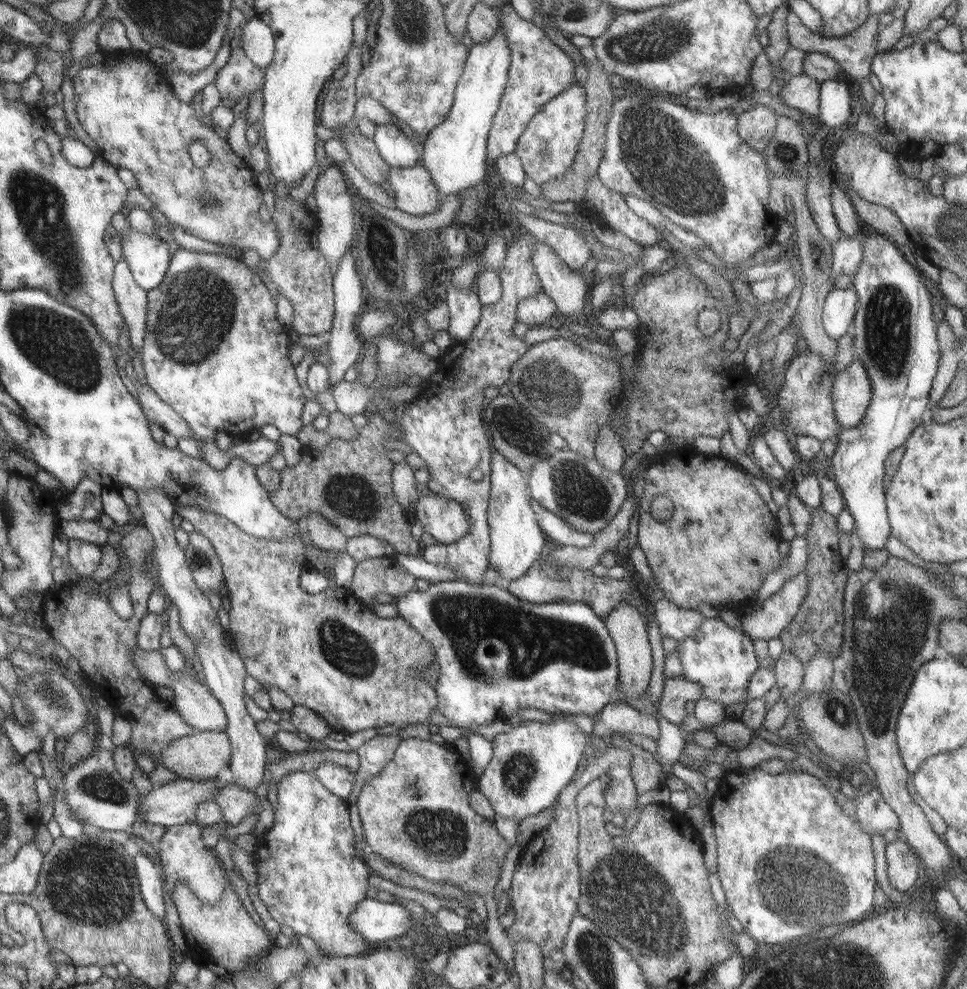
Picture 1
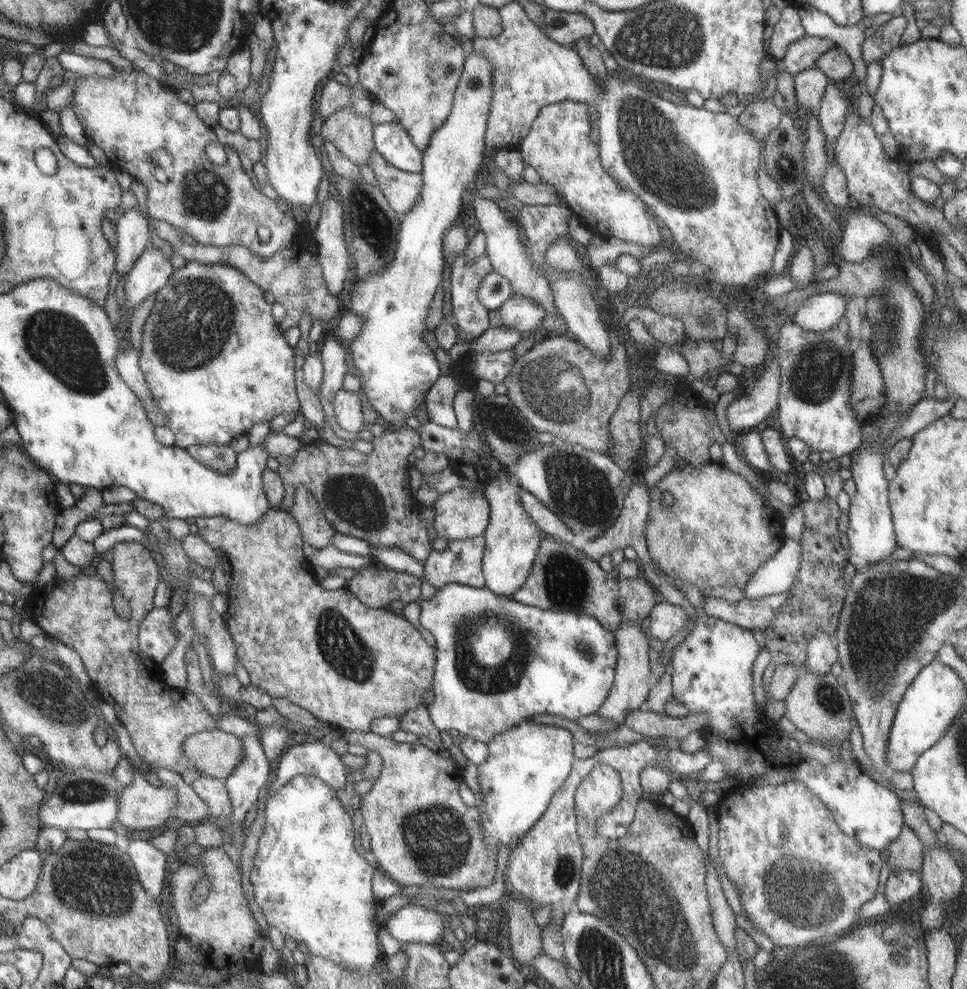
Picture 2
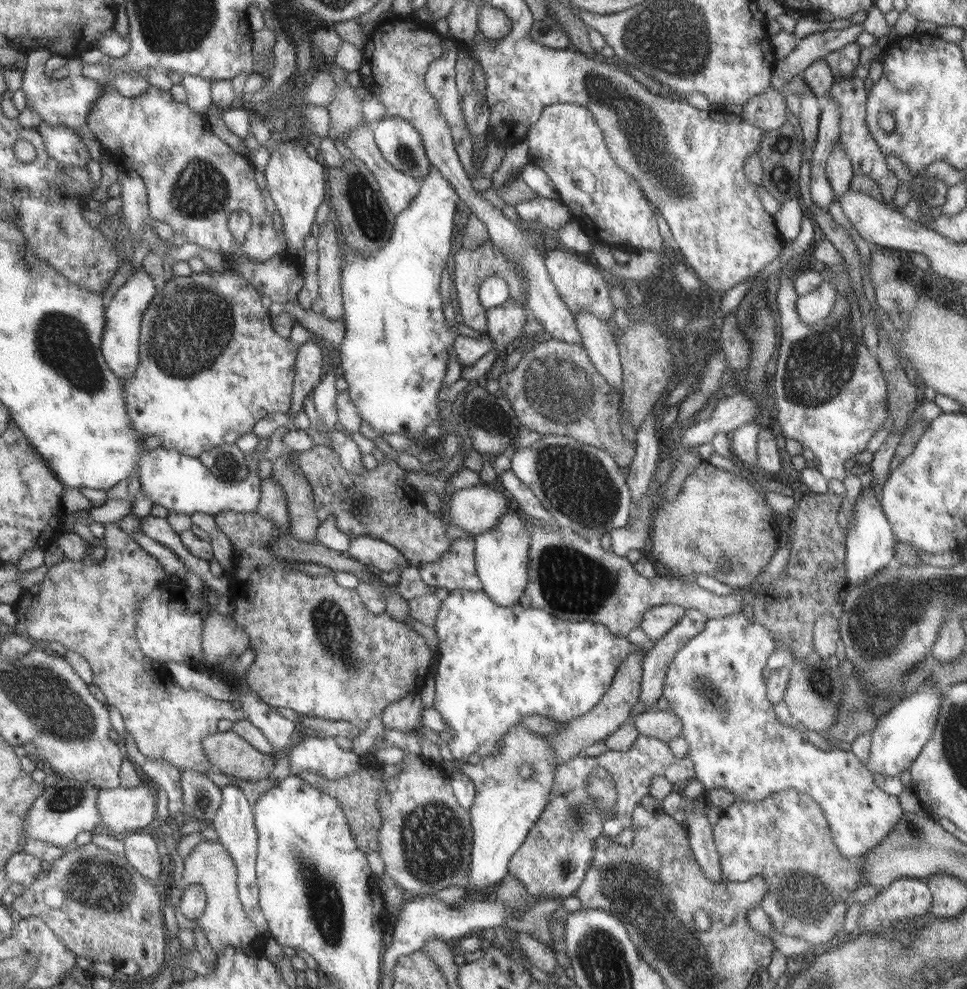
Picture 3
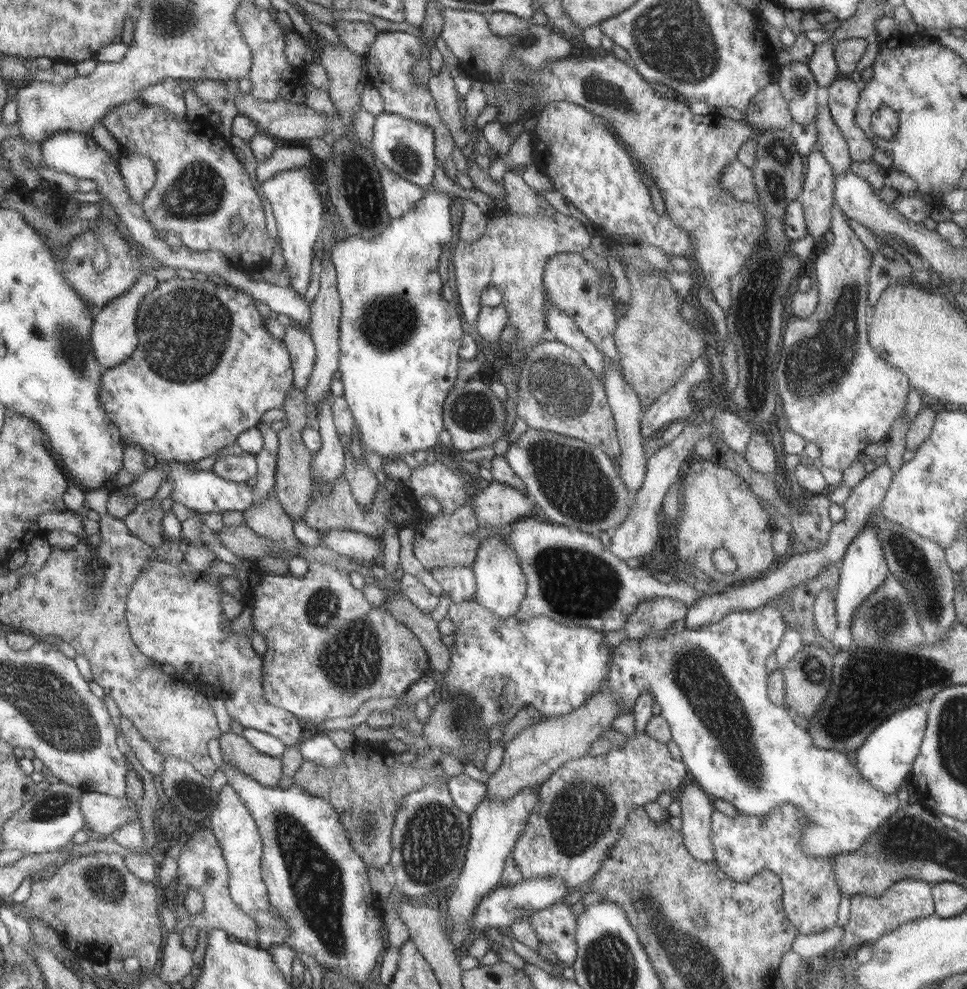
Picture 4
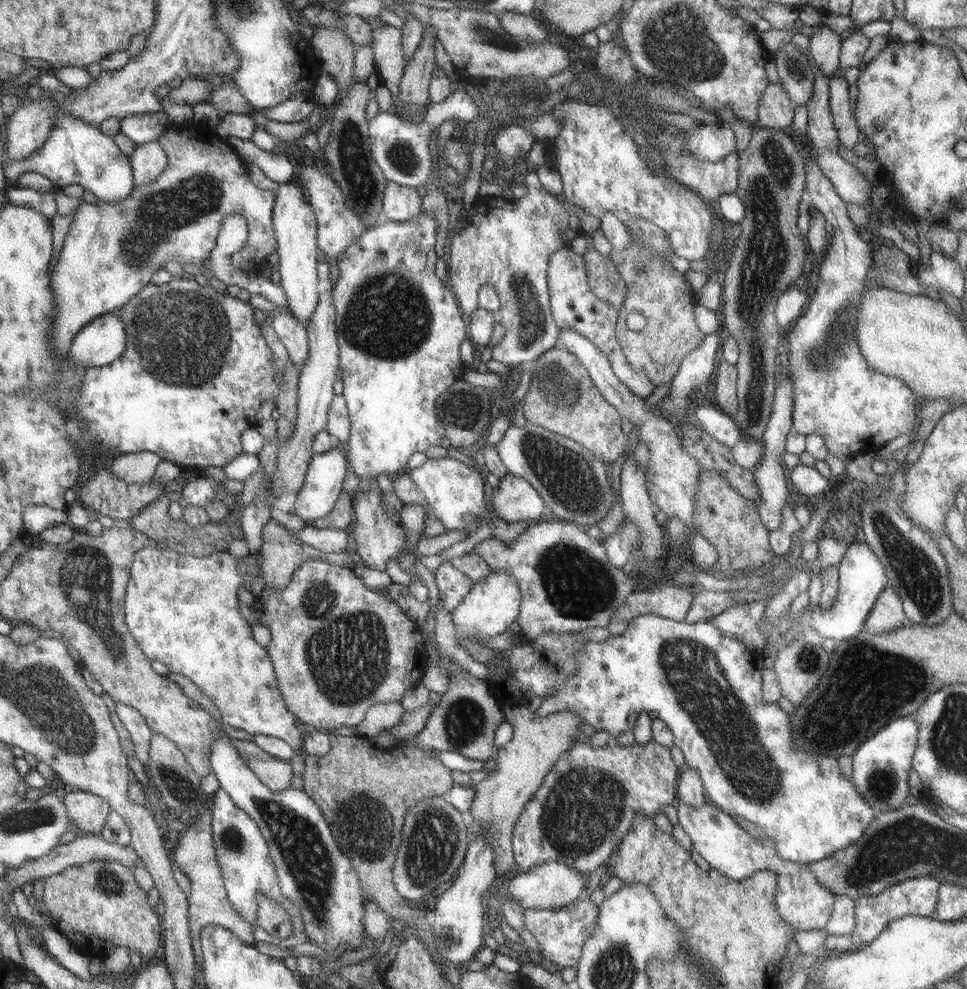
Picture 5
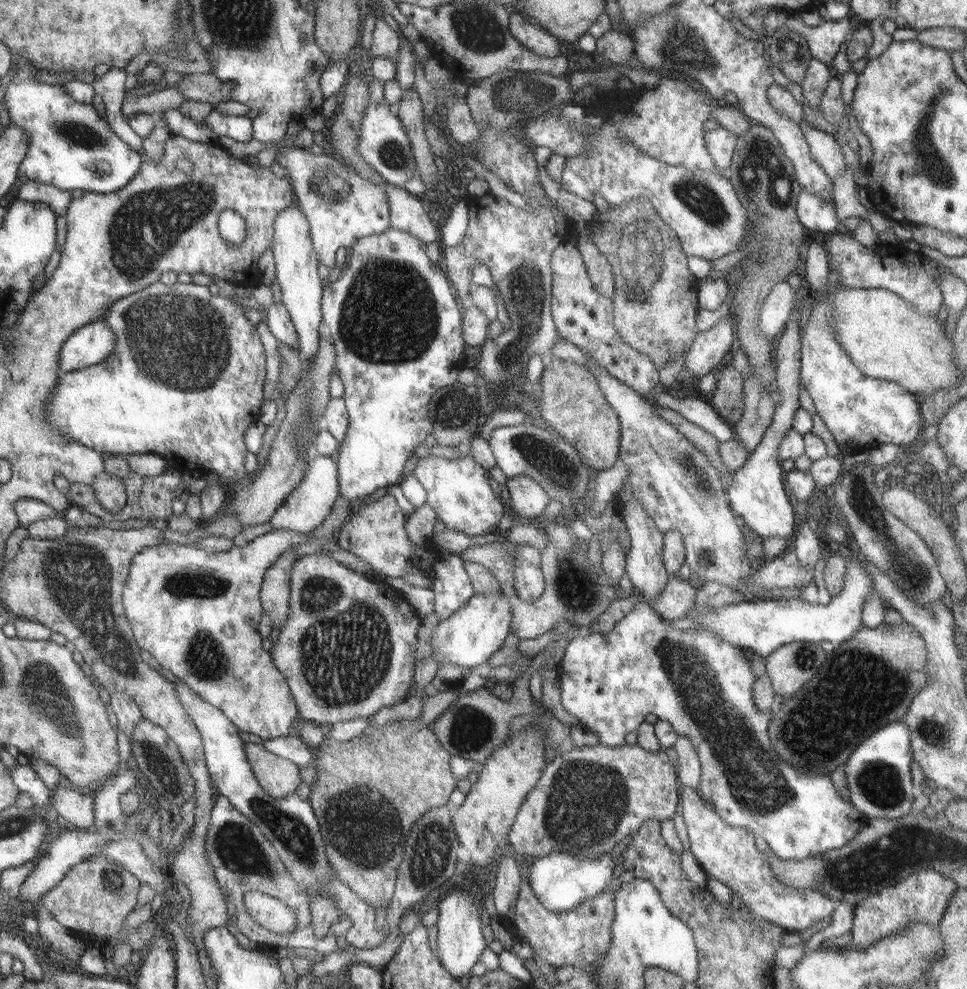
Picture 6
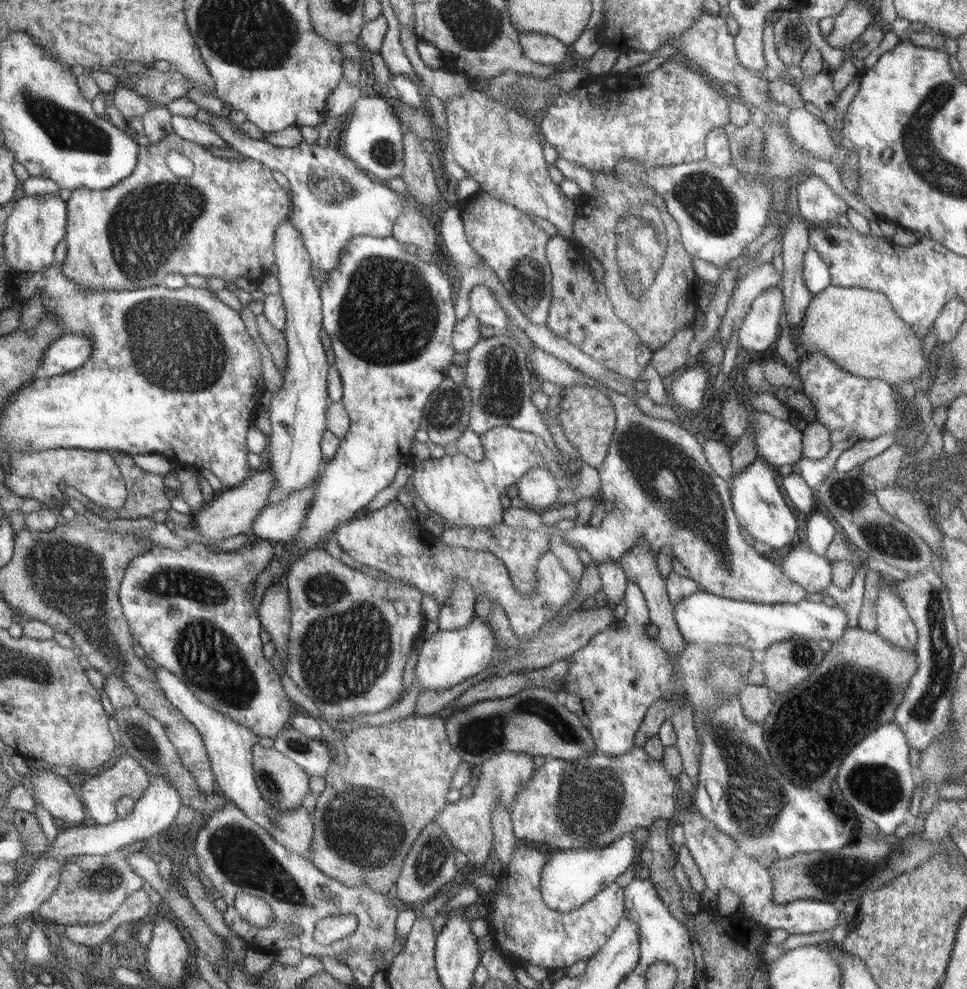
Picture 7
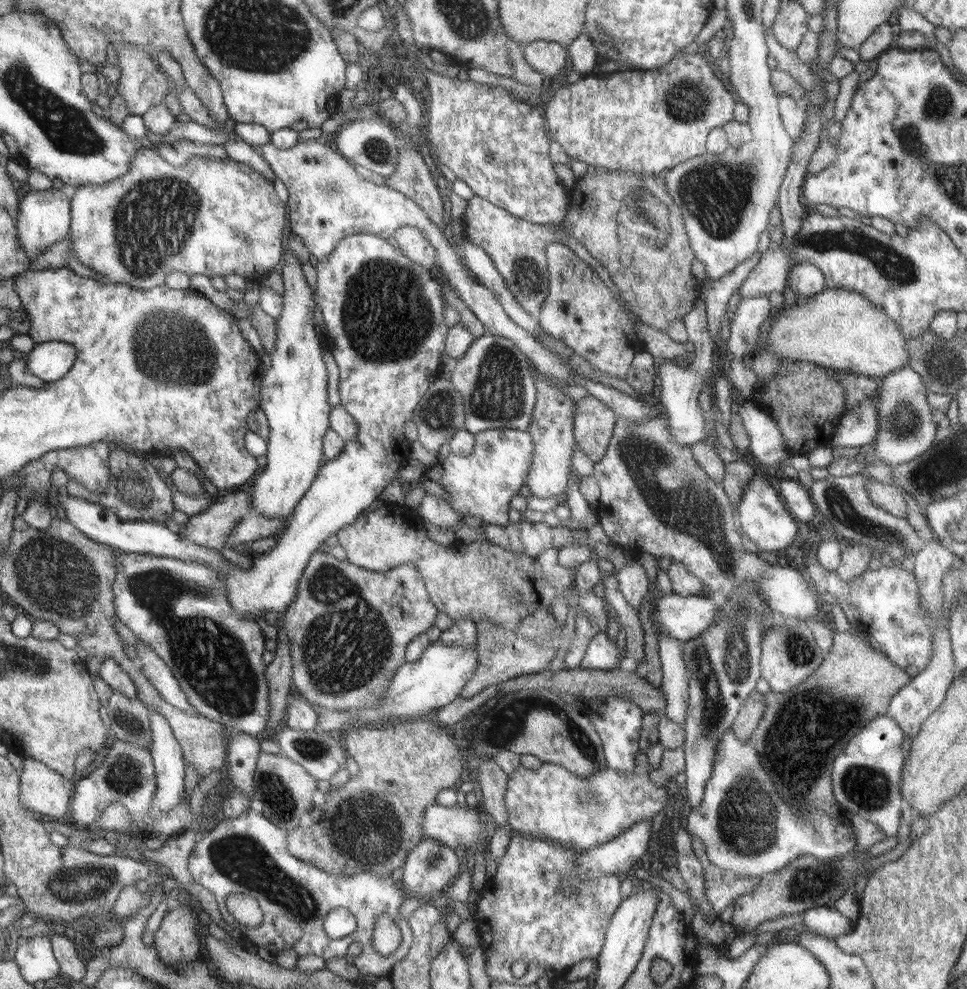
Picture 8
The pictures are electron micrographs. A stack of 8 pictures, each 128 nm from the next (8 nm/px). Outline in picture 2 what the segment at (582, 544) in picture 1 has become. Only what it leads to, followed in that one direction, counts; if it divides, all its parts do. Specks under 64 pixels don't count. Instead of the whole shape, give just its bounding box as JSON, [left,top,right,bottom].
[518,486,574,542]

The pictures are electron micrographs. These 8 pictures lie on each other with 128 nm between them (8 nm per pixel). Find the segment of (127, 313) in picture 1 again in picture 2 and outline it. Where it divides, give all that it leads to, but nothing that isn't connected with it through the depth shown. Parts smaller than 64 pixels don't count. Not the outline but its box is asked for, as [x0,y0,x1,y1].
[117,208,156,283]

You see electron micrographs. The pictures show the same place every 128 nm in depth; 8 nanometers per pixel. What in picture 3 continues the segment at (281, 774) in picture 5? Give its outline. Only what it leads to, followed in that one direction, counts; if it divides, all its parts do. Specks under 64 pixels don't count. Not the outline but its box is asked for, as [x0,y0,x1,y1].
[201,731,276,780]

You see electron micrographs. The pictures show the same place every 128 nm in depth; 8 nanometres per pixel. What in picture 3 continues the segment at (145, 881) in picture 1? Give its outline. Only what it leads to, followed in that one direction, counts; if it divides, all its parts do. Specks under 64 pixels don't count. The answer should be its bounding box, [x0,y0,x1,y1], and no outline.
[121,829,162,882]

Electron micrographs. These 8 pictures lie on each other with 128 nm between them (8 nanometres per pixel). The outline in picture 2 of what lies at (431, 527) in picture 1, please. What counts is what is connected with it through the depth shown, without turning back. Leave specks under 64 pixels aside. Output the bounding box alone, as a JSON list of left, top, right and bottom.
[432,487,490,542]

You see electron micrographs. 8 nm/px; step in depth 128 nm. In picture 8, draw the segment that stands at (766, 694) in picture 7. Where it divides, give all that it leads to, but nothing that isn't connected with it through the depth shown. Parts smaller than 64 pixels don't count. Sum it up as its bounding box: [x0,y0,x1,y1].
[731,690,766,743]

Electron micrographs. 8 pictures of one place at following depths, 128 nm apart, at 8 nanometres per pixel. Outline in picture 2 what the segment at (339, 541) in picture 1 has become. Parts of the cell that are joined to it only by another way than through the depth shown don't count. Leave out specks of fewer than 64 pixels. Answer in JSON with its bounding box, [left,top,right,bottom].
[289,485,335,548]

